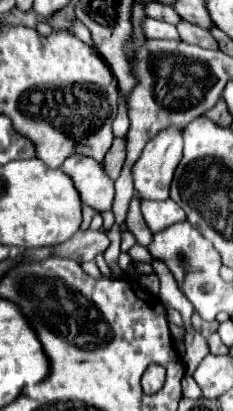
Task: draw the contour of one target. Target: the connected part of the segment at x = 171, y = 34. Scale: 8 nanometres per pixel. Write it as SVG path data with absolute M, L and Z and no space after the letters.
M146 18L144 20L144 34L146 38L166 38L166 40L180 40L176 26L162 22L162 20L154 20L154 18Z

